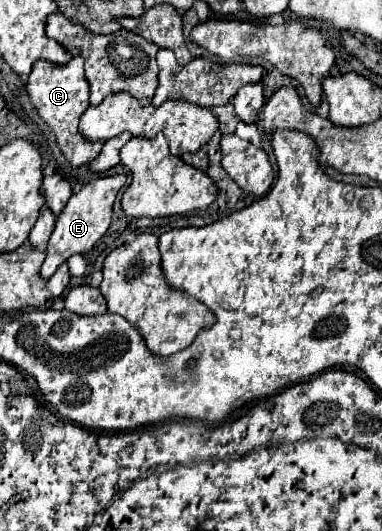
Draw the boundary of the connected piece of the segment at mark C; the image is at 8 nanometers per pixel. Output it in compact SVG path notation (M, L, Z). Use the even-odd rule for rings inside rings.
M73 57L65 65L53 65L53 63L43 61L43 59L35 61L33 71L29 75L29 81L27 81L27 93L29 93L31 101L33 101L33 105L37 107L39 115L47 121L47 125L55 133L59 149L65 153L65 157L71 161L73 167L85 165L85 163L93 161L101 153L103 141L91 143L81 133L77 137L79 117L89 107L89 83L87 83L85 73L83 73L83 59L81 57Z

